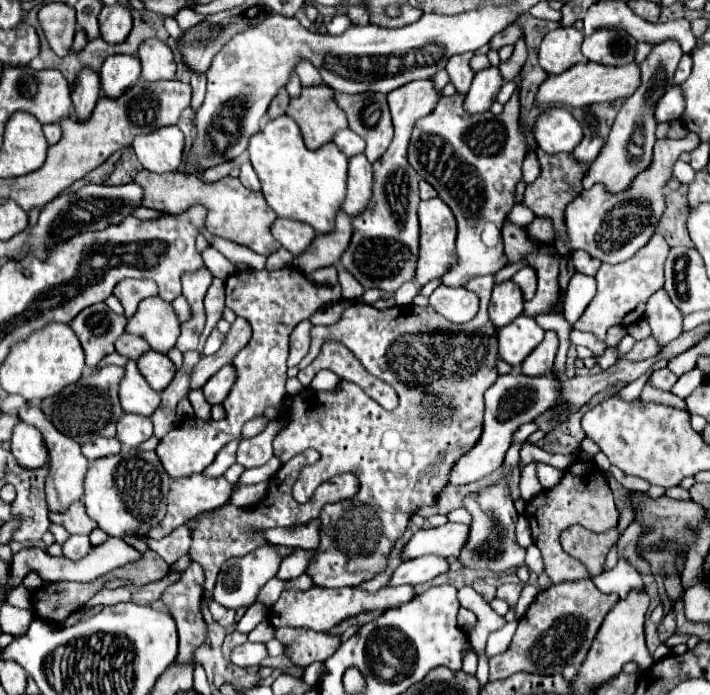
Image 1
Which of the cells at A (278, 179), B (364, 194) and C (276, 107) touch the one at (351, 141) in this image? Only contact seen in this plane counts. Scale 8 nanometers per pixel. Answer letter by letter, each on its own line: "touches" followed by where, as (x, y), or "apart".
A: touches (340, 150)
B: touches (355, 154)
C: apart

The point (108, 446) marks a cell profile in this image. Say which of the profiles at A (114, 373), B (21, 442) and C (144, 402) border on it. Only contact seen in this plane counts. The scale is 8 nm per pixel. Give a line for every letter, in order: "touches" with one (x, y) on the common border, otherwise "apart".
A: touches (98, 437)
B: apart
C: apart

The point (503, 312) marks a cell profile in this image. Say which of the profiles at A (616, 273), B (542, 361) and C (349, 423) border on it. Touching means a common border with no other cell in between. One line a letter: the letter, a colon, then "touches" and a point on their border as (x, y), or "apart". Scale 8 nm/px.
A: apart
B: apart
C: touches (487, 309)

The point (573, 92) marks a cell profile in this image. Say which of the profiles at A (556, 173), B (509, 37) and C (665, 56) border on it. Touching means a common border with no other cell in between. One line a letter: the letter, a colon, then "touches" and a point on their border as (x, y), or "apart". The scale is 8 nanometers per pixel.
A: apart
B: apart
C: touches (638, 85)

